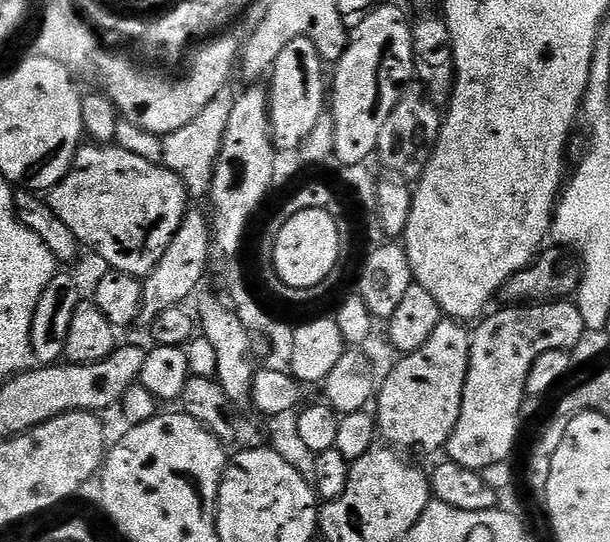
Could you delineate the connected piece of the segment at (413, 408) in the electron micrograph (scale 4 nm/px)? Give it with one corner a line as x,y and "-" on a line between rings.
444,317
432,336
410,355
401,356
386,379
381,380
374,405
374,416
378,422
381,438
391,446
405,451
414,449
418,453
434,453
445,448
452,429
459,420
460,405
463,403
464,385
467,381
468,365
471,357
471,332
459,320

